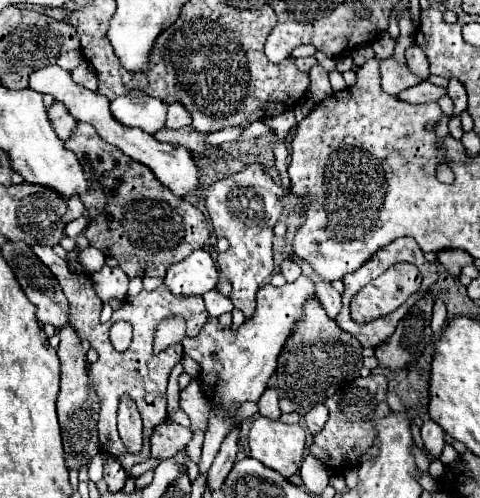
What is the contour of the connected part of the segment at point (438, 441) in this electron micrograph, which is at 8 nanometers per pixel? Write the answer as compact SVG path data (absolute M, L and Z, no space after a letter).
M424 421L422 425L422 441L424 441L424 449L440 459L442 455L442 447L444 447L444 431L440 425L436 425L434 421Z

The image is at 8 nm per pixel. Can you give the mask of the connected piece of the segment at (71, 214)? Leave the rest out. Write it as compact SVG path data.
M70 199L66 211L68 211L68 213L62 215L62 221L64 221L64 223L70 223L70 221L78 219L78 217L82 215L82 201L80 201L80 199Z

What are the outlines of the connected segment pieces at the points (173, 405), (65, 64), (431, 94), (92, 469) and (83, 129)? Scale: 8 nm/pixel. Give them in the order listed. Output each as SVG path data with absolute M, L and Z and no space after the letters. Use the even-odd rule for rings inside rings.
M180 361L171 371L171 374L169 376L168 380L168 386L167 386L167 414L168 418L172 420L172 415L175 413L176 410L180 408L179 406L179 393L181 389L178 385L178 377L181 373L183 373L183 365L182 361Z
M78 49L78 51L68 51L68 53L62 53L60 57L58 57L58 65L62 67L62 69L66 69L66 71L72 71L74 67L78 67L80 63L82 63L82 51Z
M422 81L410 89L404 89L400 95L396 95L396 99L406 103L428 103L428 101L438 101L442 95L446 95L446 89Z
M98 453L90 463L88 463L88 475L90 475L90 481L100 481L102 479L102 467L104 467L104 457L102 453Z
M78 123L74 127L74 133L70 135L70 139L66 141L66 149L70 149L78 157L86 175L92 181L98 181L106 189L106 197L108 197L108 207L88 225L84 235L90 241L92 247L100 249L106 257L114 257L120 263L120 269L128 277L140 277L140 279L144 279L144 277L164 277L166 269L170 265L180 263L192 251L202 249L208 243L210 229L208 229L208 223L206 223L202 211L198 211L192 203L176 197L170 189L166 189L150 173L150 169L138 165L134 159L126 157L114 145L102 141L102 137L96 133L96 129L92 125Z

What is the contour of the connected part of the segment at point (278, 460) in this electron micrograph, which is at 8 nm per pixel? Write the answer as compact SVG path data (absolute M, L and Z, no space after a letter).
M258 417L250 427L250 457L290 477L300 469L304 439L304 429L300 425Z

